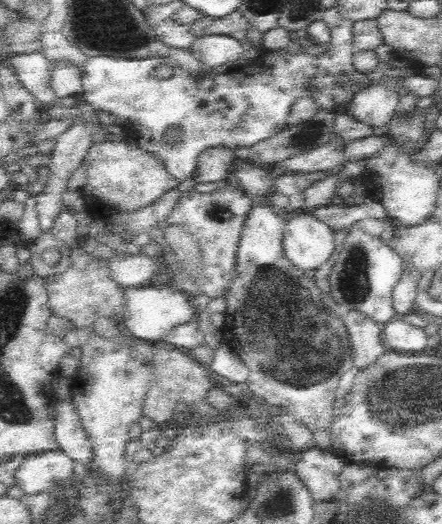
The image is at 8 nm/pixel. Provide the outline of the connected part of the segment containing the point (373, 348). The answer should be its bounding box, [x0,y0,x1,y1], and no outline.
[343,311,385,371]

